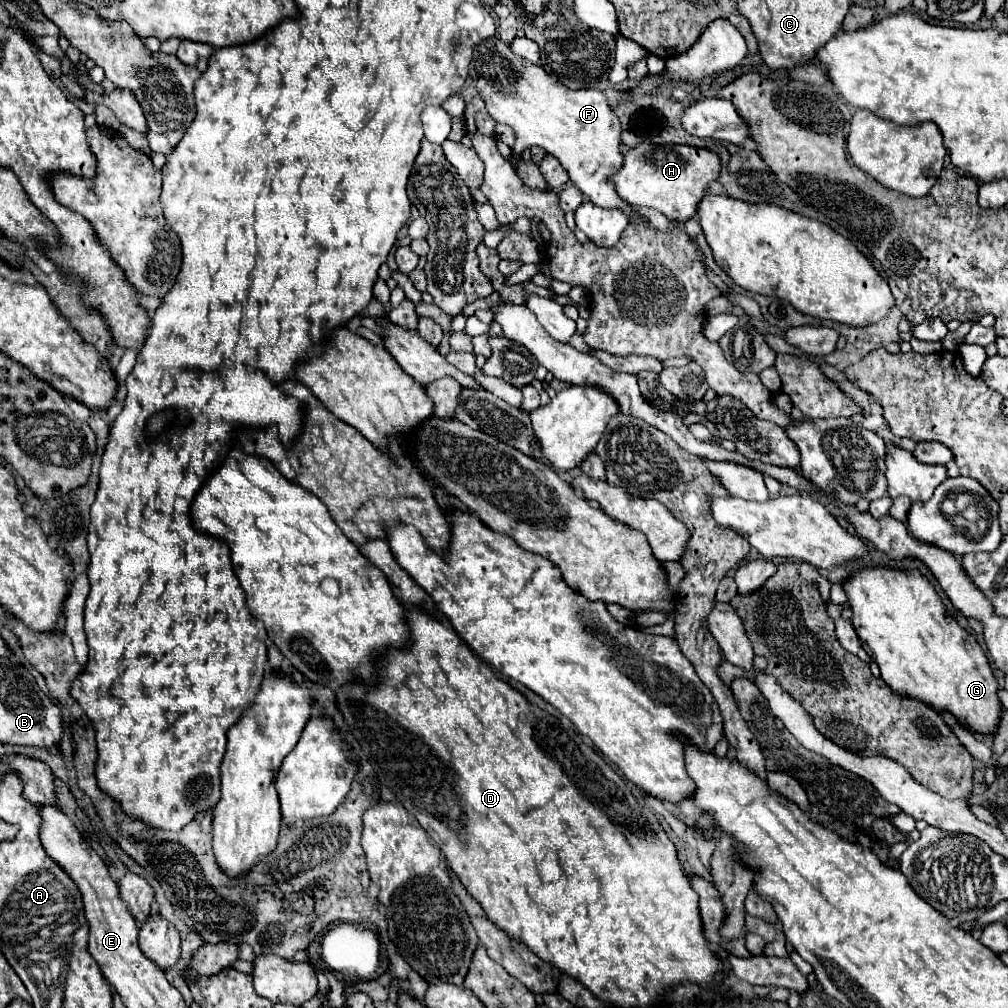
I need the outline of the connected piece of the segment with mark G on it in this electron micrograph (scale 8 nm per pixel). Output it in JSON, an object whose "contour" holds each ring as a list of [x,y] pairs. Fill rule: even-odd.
{"contour":[[[861,569],[843,585],[849,605],[853,609],[853,625],[861,639],[863,649],[879,665],[881,677],[897,695],[925,703],[937,711],[951,713],[963,727],[973,733],[995,737],[1001,723],[1001,699],[997,695],[999,683],[991,673],[989,661],[979,643],[957,621],[953,621],[933,585],[919,571],[897,569]]]}

